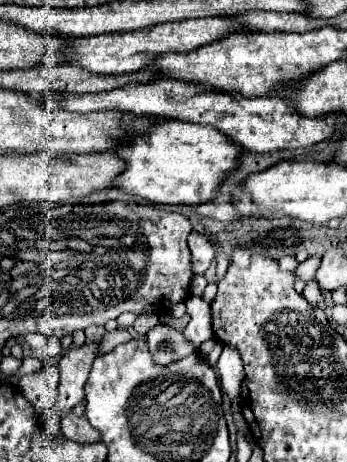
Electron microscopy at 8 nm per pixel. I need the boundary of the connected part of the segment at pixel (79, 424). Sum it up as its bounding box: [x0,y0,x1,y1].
[62,414,102,444]

